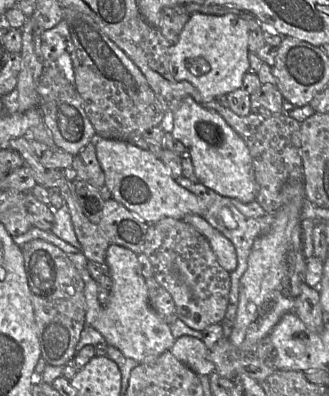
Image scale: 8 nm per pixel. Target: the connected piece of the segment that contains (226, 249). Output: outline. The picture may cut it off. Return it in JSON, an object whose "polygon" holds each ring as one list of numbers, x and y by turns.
{"polygon":[[190,214,182,220,195,227,208,240,219,264,224,270,230,273,236,269,236,250,230,240,199,215]]}

